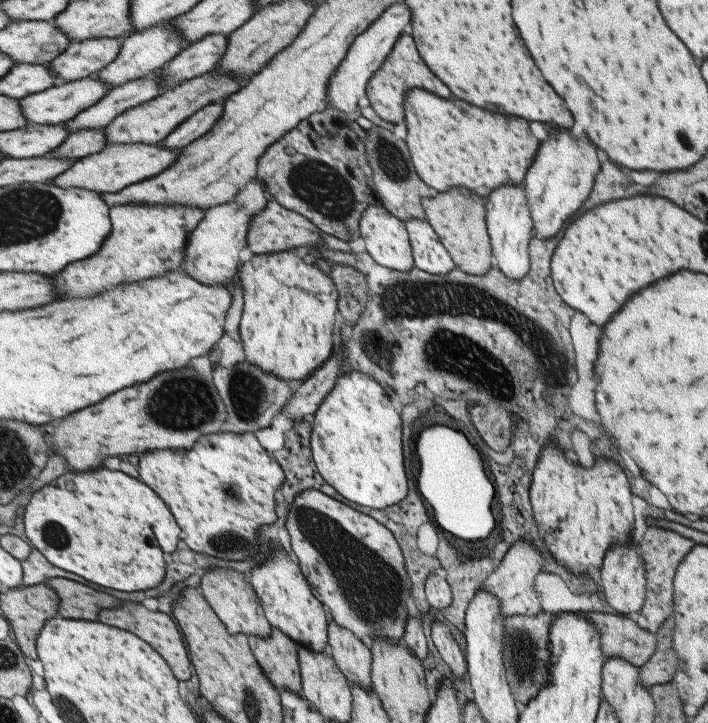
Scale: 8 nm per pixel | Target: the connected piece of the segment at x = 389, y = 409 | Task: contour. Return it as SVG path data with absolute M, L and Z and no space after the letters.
M346 369L320 404L313 421L311 448L319 472L341 498L381 510L407 494L401 456L401 420L383 388L369 375Z

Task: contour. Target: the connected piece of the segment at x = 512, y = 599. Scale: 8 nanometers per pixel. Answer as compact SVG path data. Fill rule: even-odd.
M523 539L515 541L494 568L495 572L490 572L487 578L481 581L481 586L477 586L477 591L483 589L497 597L500 600L500 611L504 617L514 614L525 616L537 614L542 608L534 591L534 578L542 572L545 556L542 550L533 546L529 541Z

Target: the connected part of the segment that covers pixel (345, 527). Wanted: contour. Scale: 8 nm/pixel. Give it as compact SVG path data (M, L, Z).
M307 490L307 492L301 492L296 496L295 502L293 502L293 508L289 512L289 522L287 522L287 528L289 528L290 535L292 536L291 549L295 550L293 554L297 557L297 561L301 565L305 576L309 579L310 583L313 583L313 588L318 592L318 598L324 604L326 609L329 609L329 618L339 626L351 631L361 642L370 648L370 643L377 635L386 635L390 643L395 643L400 640L401 635L404 633L404 624L408 618L405 607L404 590L407 588L407 573L403 570L403 558L401 558L401 552L399 552L399 545L395 542L393 534L383 528L379 522L375 522L373 518L365 516L365 514L357 514L355 510L351 510L349 506L333 500L331 496L319 492L319 490Z

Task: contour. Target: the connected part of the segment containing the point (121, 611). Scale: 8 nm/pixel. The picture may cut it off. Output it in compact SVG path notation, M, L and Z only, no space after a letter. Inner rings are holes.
M123 602L117 608L103 610L99 620L109 624L109 626L117 626L117 628L123 628L123 630L133 630L133 634L141 634L141 638L145 638L151 646L157 646L157 650L161 650L163 658L173 666L173 672L177 674L177 678L181 678L181 680L189 680L191 678L193 670L191 670L191 660L189 660L183 636L181 636L179 628L177 628L175 620L169 614L151 612L143 604L137 604L137 602Z

